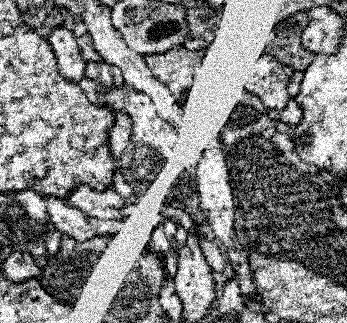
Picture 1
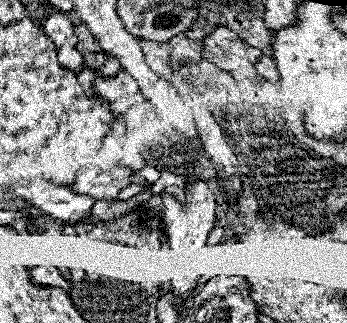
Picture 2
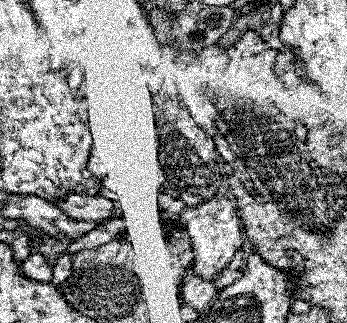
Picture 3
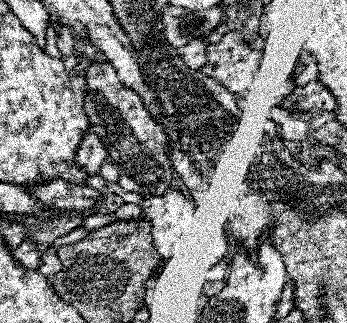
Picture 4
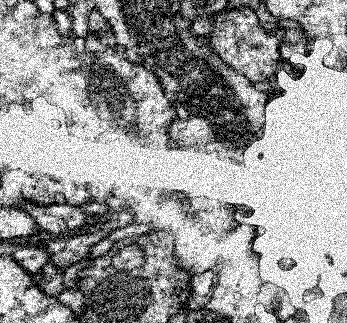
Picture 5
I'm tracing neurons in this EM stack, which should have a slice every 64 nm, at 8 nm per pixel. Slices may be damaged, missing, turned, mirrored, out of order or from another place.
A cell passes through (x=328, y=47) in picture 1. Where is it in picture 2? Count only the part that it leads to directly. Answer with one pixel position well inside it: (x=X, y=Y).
(x=281, y=7)

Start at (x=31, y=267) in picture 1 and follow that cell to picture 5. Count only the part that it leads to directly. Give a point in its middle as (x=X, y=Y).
(x=51, y=279)

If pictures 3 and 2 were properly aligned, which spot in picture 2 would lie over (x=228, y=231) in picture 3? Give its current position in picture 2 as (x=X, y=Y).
(x=203, y=208)

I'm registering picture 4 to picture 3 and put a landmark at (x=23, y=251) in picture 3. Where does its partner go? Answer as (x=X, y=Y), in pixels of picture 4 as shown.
(x=10, y=241)

